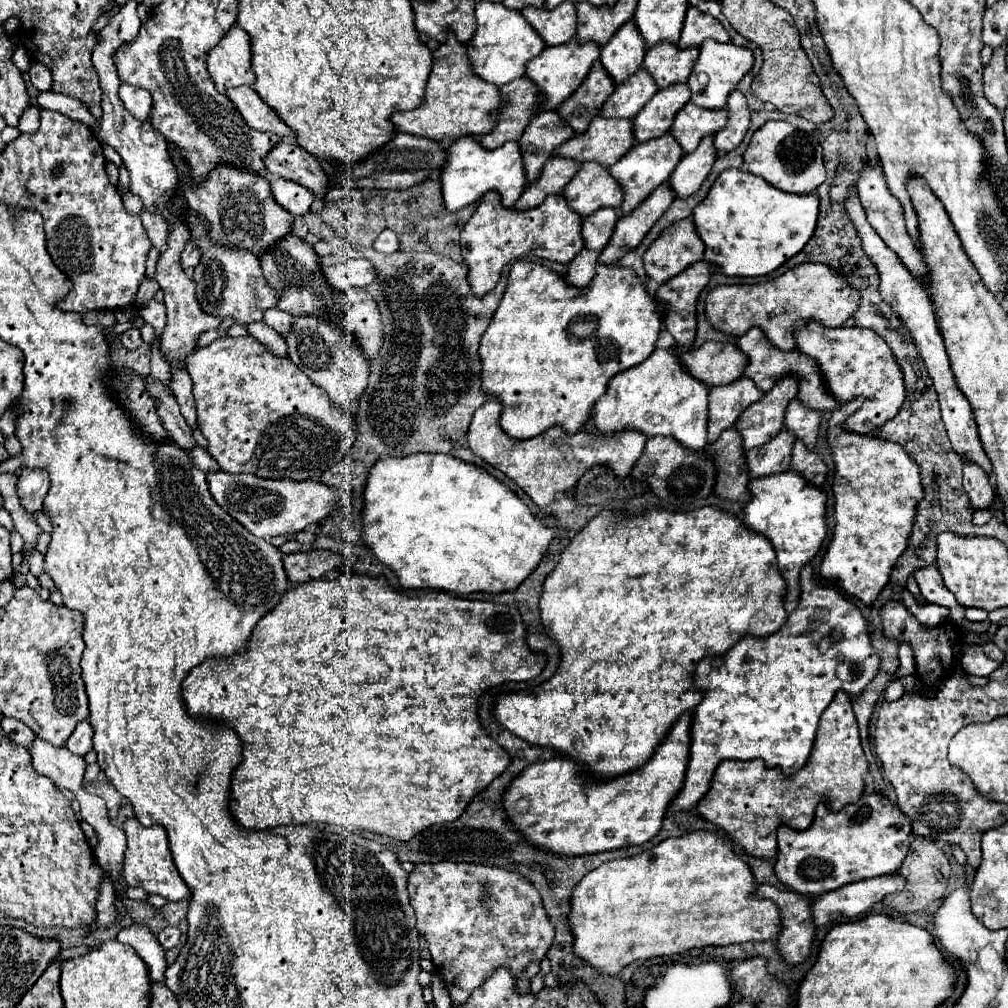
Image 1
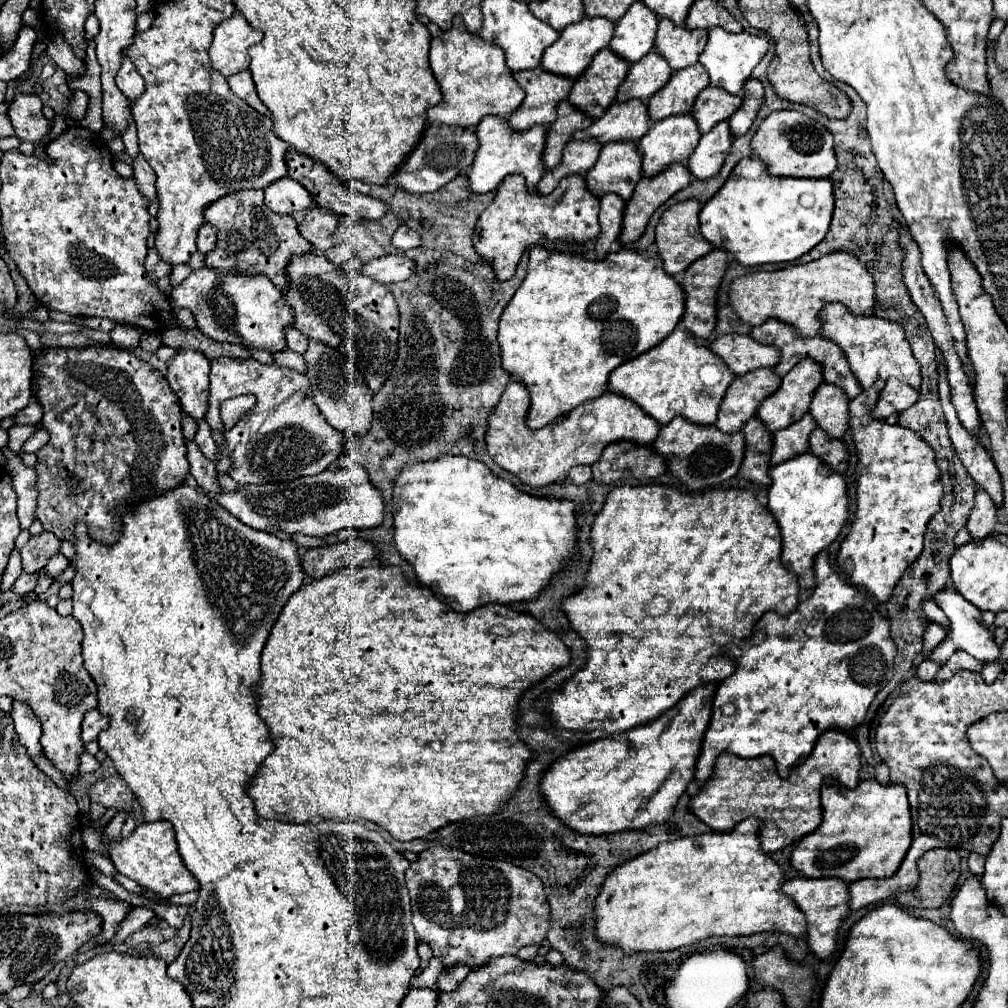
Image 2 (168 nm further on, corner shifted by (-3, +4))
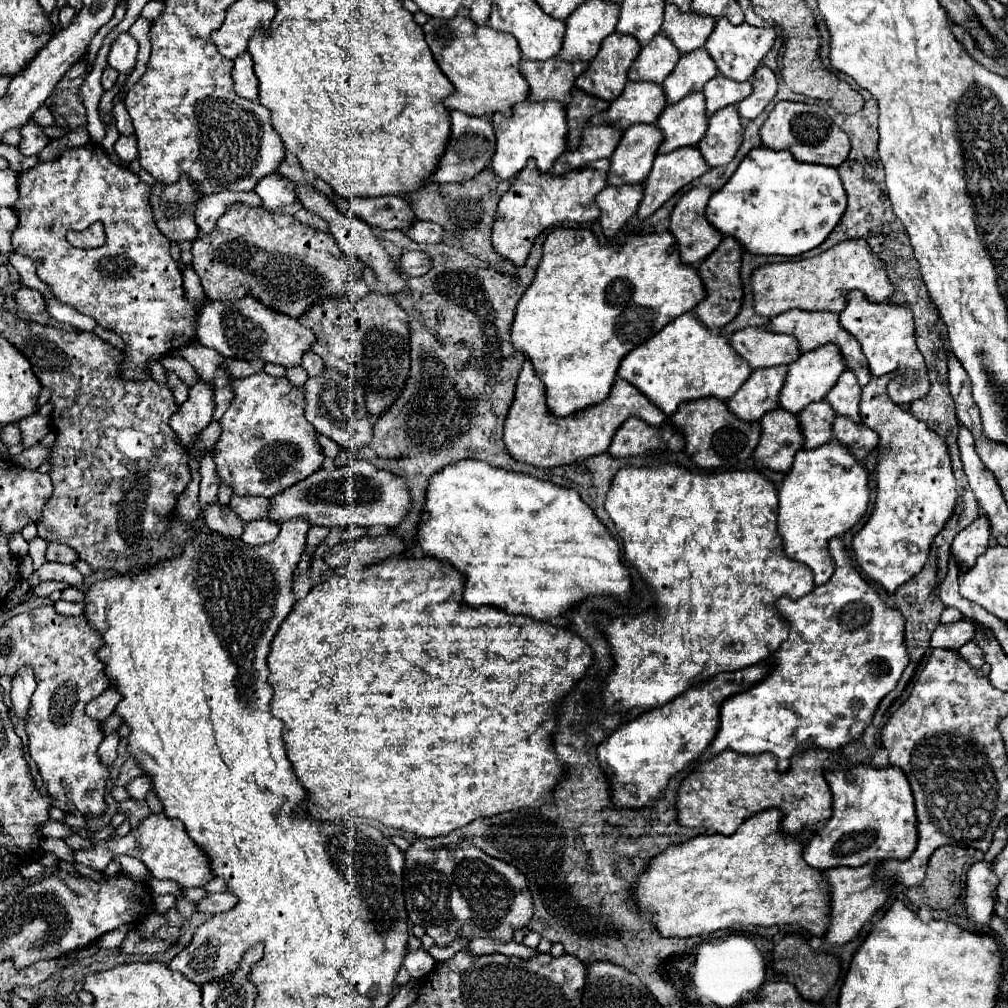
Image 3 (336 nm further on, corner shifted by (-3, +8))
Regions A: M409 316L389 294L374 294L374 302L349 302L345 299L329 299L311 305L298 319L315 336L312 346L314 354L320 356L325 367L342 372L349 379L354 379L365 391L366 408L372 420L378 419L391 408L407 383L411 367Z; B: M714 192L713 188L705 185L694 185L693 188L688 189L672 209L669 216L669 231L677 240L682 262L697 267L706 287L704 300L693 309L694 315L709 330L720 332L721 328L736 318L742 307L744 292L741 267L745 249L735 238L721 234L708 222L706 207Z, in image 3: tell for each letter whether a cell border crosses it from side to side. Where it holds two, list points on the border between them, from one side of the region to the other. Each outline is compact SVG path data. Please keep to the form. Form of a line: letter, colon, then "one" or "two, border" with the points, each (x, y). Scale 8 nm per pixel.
A: one
B: two, border (723, 235), (715, 248), (696, 266)

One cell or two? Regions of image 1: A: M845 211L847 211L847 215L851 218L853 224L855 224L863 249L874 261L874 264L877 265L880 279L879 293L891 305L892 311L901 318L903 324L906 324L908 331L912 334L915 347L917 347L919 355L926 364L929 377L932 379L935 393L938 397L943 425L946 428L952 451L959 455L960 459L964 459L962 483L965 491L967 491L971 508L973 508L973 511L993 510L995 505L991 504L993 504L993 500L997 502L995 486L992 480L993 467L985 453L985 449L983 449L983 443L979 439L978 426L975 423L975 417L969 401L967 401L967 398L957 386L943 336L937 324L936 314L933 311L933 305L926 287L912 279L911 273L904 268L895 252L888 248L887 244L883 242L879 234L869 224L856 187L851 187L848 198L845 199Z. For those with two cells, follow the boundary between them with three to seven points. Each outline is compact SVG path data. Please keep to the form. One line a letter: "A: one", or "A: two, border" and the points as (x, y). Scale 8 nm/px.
A: two, border (964, 461), (967, 460), (974, 463), (991, 478)

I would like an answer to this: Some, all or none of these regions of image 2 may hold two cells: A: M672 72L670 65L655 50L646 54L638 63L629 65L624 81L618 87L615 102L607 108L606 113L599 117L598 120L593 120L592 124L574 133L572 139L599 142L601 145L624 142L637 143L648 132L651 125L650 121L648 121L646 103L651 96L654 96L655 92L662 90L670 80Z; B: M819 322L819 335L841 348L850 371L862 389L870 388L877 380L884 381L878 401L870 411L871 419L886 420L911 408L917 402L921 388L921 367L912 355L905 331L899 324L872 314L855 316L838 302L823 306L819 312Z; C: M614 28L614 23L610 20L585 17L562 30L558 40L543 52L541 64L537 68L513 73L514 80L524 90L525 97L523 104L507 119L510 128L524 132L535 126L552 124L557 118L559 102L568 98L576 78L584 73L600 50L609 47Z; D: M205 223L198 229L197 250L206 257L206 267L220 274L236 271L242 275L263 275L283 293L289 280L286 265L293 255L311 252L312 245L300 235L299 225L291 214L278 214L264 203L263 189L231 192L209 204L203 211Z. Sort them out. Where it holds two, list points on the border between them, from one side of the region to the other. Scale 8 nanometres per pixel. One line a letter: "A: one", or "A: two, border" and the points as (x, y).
A: two, border (615, 101), (636, 98), (641, 99), (645, 103)
B: one
C: two, border (539, 66), (552, 73), (569, 77), (573, 81)
D: two, border (205, 223), (208, 223), (216, 233), (214, 247), (205, 256)

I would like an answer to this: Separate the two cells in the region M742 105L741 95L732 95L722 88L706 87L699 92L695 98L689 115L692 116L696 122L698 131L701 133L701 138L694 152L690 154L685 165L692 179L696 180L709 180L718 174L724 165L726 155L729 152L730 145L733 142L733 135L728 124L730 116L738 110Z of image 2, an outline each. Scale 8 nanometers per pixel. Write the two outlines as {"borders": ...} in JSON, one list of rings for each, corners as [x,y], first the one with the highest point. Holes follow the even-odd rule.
{"borders":[[[[706,87],[695,98],[689,115],[698,131],[707,134],[718,122],[727,121],[742,105],[741,95],[732,95],[722,88]]],[[[728,121],[718,122],[710,132],[701,134],[696,149],[685,161],[692,179],[709,180],[716,176],[724,165],[732,142]]]]}

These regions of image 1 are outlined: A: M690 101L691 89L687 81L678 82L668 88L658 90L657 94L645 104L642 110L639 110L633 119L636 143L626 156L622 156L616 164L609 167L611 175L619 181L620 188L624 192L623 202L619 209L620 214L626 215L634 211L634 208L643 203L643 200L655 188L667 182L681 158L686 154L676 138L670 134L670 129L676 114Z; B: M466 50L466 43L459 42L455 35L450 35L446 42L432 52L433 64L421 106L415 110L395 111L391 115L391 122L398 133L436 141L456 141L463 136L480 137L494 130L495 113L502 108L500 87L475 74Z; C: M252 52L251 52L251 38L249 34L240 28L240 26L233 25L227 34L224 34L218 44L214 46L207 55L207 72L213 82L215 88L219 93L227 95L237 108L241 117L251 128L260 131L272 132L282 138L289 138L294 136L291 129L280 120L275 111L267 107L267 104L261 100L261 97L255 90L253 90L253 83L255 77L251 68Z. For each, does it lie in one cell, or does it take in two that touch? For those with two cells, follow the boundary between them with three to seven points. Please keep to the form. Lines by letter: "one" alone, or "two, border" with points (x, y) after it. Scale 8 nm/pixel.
A: two, border (669, 132), (667, 131), (657, 137), (636, 142)
B: one
C: two, border (251, 87), (249, 85), (237, 85), (229, 87), (225, 93)

